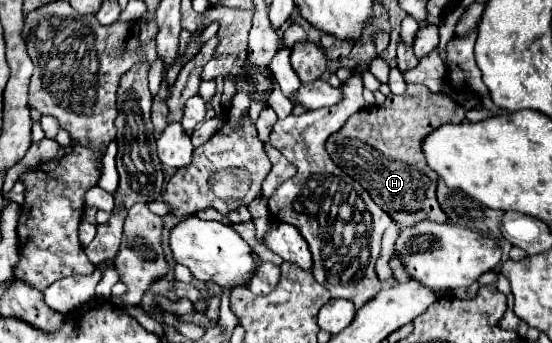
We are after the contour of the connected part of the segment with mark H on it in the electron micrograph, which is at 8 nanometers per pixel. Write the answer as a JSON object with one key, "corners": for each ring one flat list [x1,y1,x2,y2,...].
{"corners":[[408,85,404,95,390,95,384,105,354,113,344,127,328,139,326,151,332,161,358,181,370,193,372,201,396,221,398,229,408,229,424,219,446,223,448,217,436,201,438,175,424,161,422,141,440,125,456,125,464,119,466,109,450,97,434,95,424,85]]}

